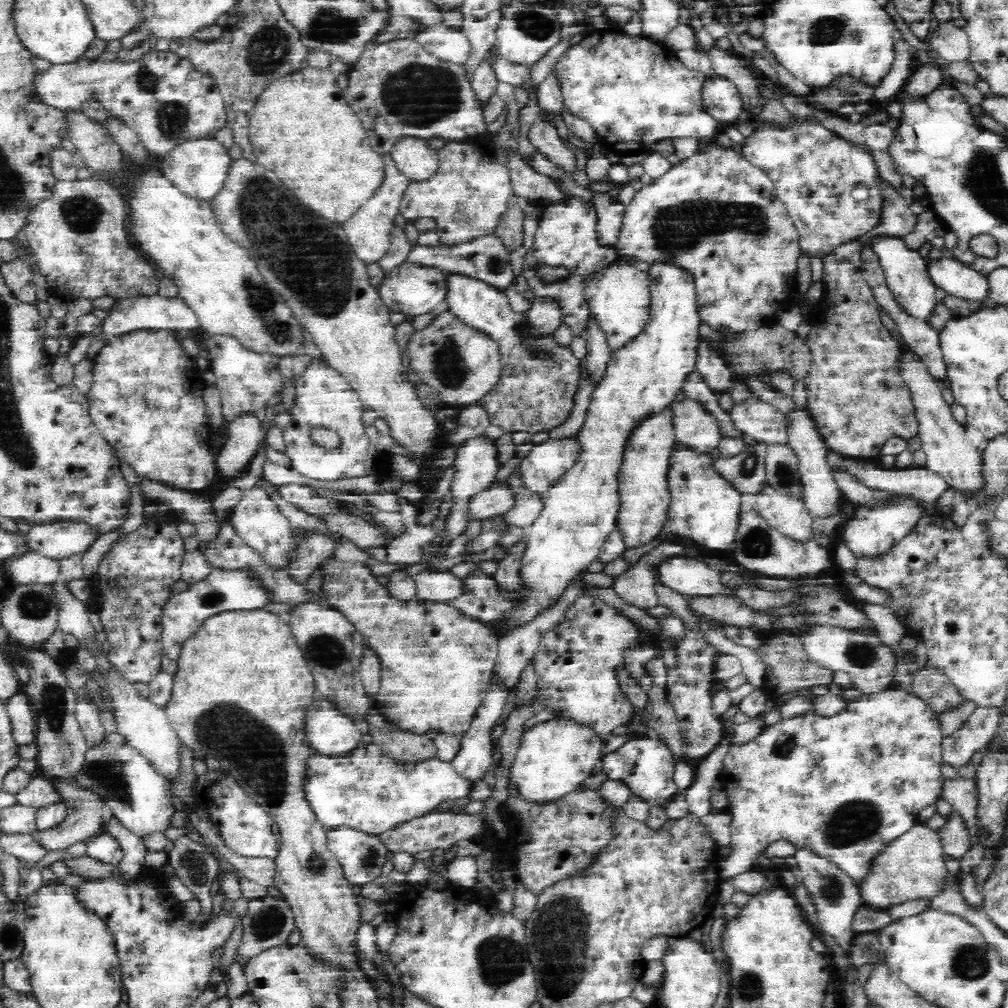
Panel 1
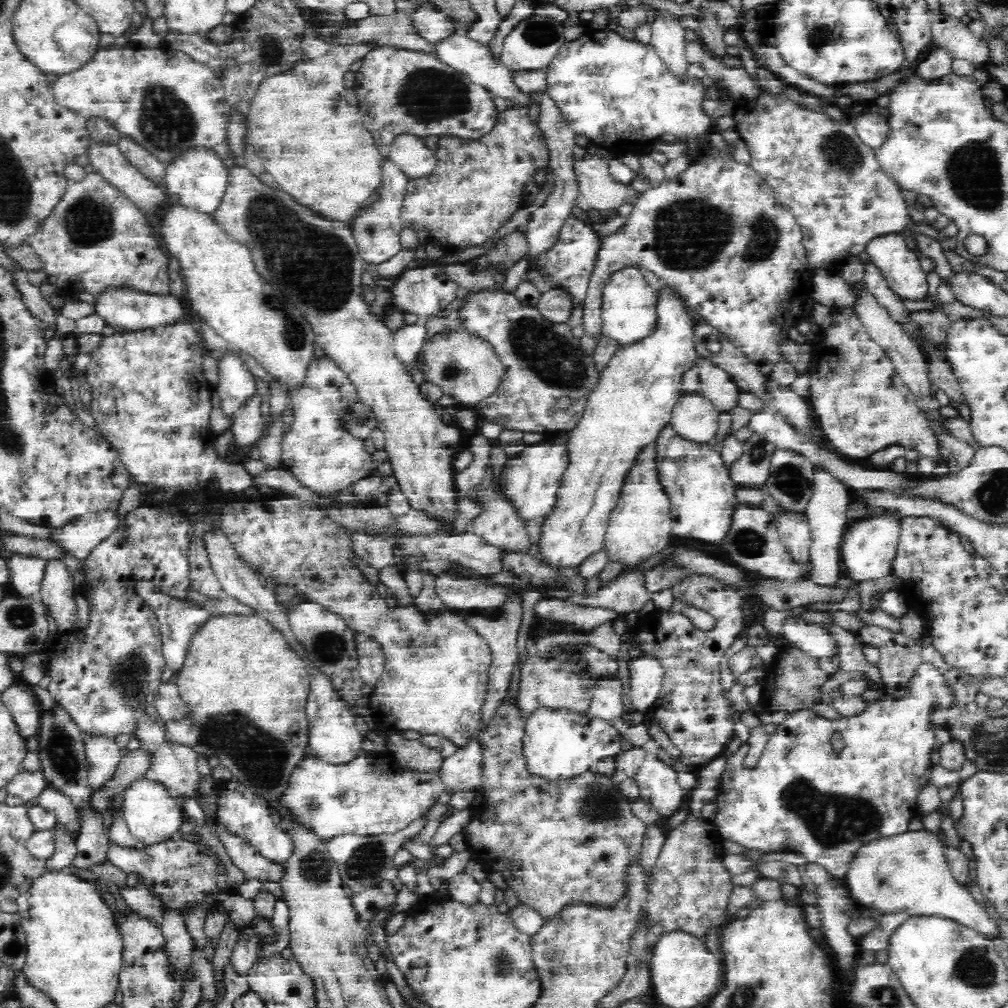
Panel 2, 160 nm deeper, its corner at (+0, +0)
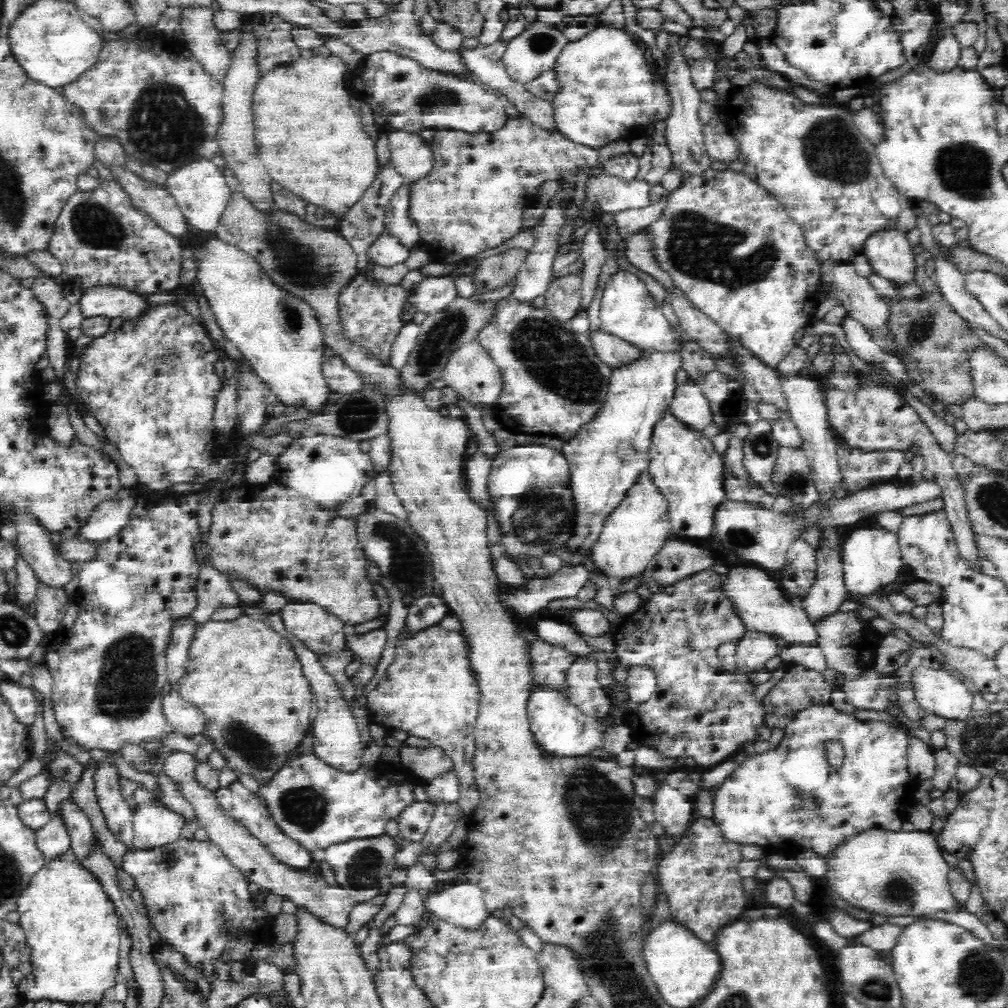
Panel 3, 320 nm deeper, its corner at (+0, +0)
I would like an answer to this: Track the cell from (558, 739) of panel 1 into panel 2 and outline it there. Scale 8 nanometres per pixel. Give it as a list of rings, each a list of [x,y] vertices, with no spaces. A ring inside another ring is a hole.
[[[540,708],[525,722],[521,755],[525,760],[525,770],[529,774],[543,778],[545,782],[558,782],[558,780],[572,780],[572,778],[582,776],[584,772],[593,770],[596,763],[600,762],[602,758],[610,758],[610,756],[620,752],[622,741],[622,735],[599,718],[580,716],[576,711],[570,709],[550,710],[549,708]]]

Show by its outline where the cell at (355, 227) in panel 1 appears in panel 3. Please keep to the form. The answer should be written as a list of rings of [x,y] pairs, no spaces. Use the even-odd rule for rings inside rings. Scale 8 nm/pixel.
[[[386,228],[367,248],[367,258],[374,265],[385,267],[394,266],[398,262],[406,262],[409,254],[410,248],[404,246],[396,237],[390,235]]]

